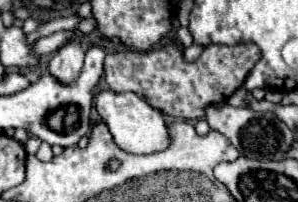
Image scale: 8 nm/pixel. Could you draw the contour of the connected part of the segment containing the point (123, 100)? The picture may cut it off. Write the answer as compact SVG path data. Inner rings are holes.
M103 91L95 99L95 109L103 117L103 121L107 123L115 143L123 151L137 153L137 155L149 155L149 153L155 153L155 151L165 151L171 145L171 135L167 131L165 115L159 109L151 107L145 99L141 99L135 93Z

